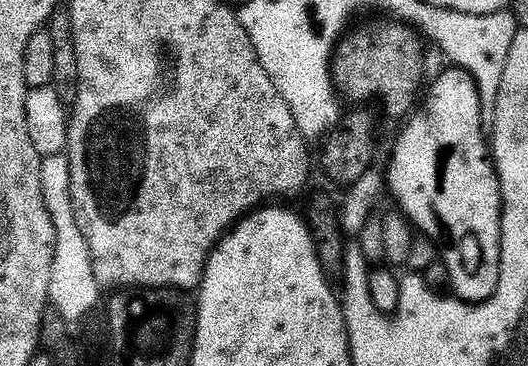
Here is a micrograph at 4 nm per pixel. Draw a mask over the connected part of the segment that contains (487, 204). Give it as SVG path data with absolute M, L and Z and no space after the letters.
M446 68L432 79L427 94L426 89L422 94L421 104L406 118L407 126L400 131L391 149L391 158L385 164L385 185L395 196L396 203L400 205L396 206L403 216L439 248L439 257L451 276L450 292L462 302L474 303L491 297L497 287L503 204L499 176L490 159L489 141L481 123L475 80L464 69Z

